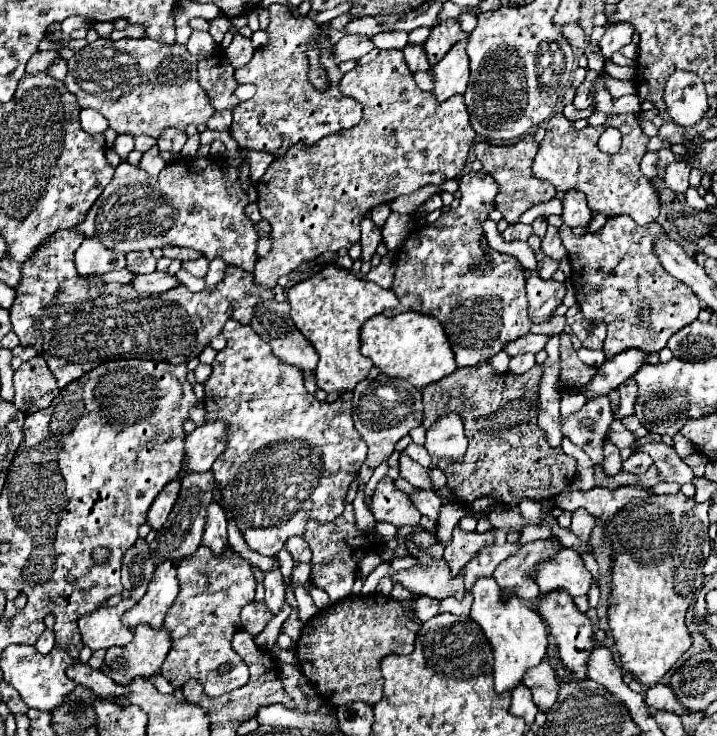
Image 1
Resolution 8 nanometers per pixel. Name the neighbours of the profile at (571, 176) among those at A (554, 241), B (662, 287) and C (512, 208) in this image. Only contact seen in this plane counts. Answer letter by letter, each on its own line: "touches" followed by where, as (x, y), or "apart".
A: apart
B: touches (632, 219)
C: touches (540, 178)

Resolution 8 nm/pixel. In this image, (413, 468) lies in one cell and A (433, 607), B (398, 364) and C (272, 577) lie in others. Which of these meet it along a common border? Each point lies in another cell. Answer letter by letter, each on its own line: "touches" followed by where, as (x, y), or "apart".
A: apart
B: apart
C: apart

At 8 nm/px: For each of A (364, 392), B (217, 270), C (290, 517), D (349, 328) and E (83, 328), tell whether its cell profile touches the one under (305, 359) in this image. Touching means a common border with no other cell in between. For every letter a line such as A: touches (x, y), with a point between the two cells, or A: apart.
A: apart
B: apart
C: touches (273, 351)
D: touches (303, 334)
E: touches (258, 305)

